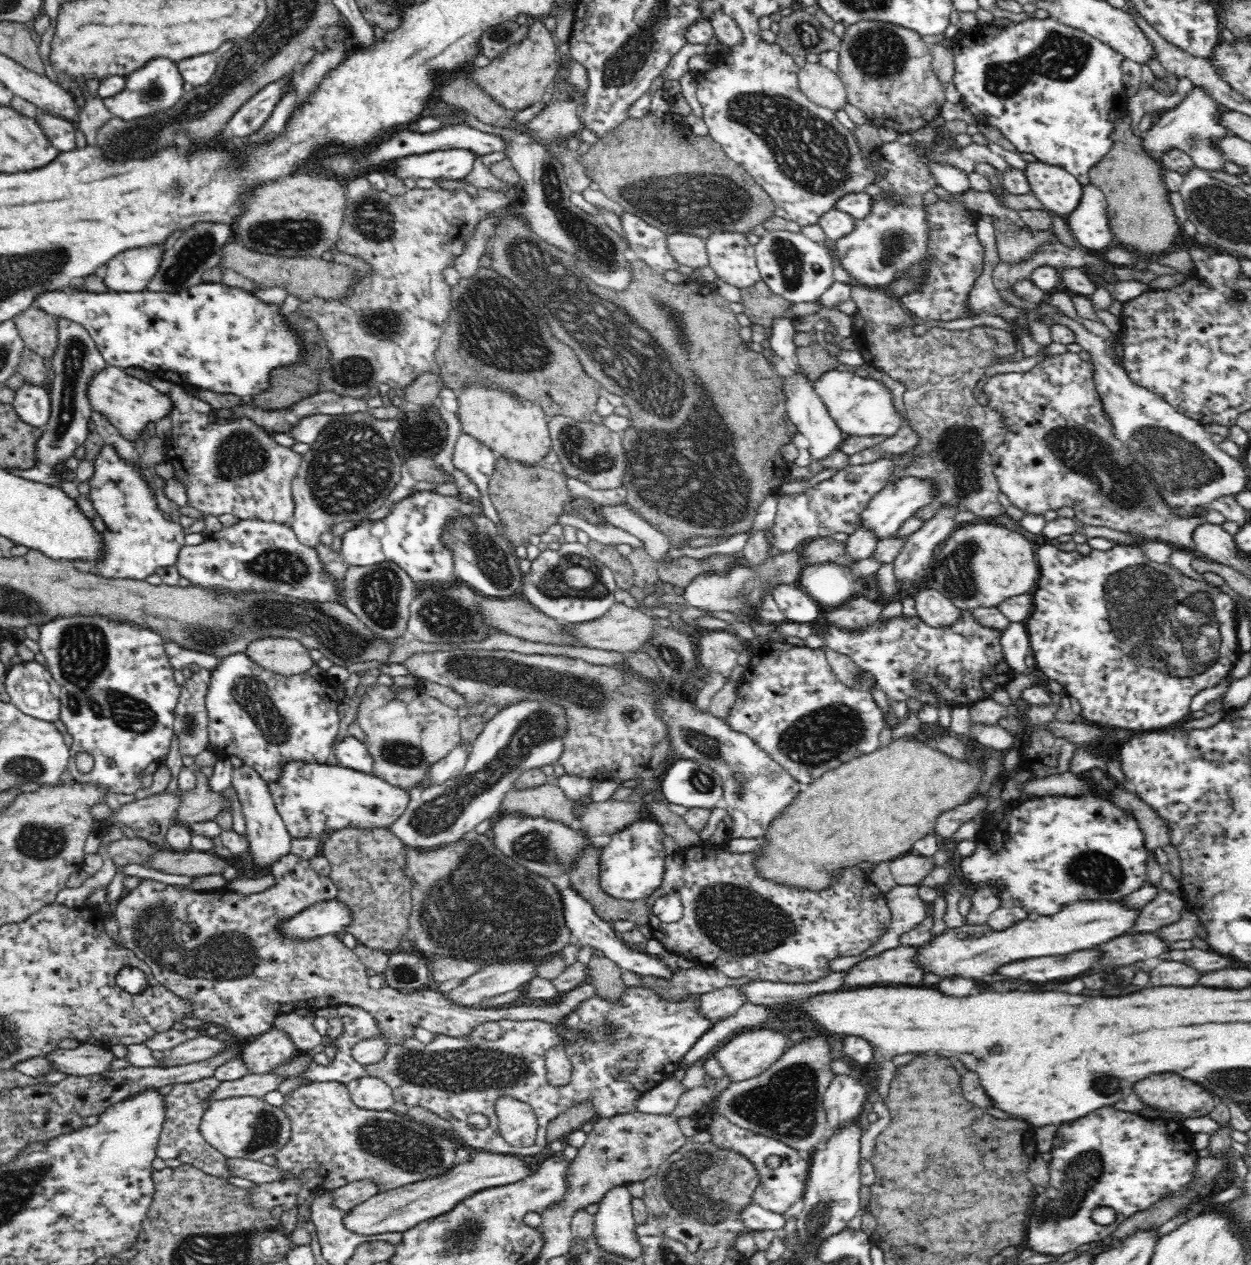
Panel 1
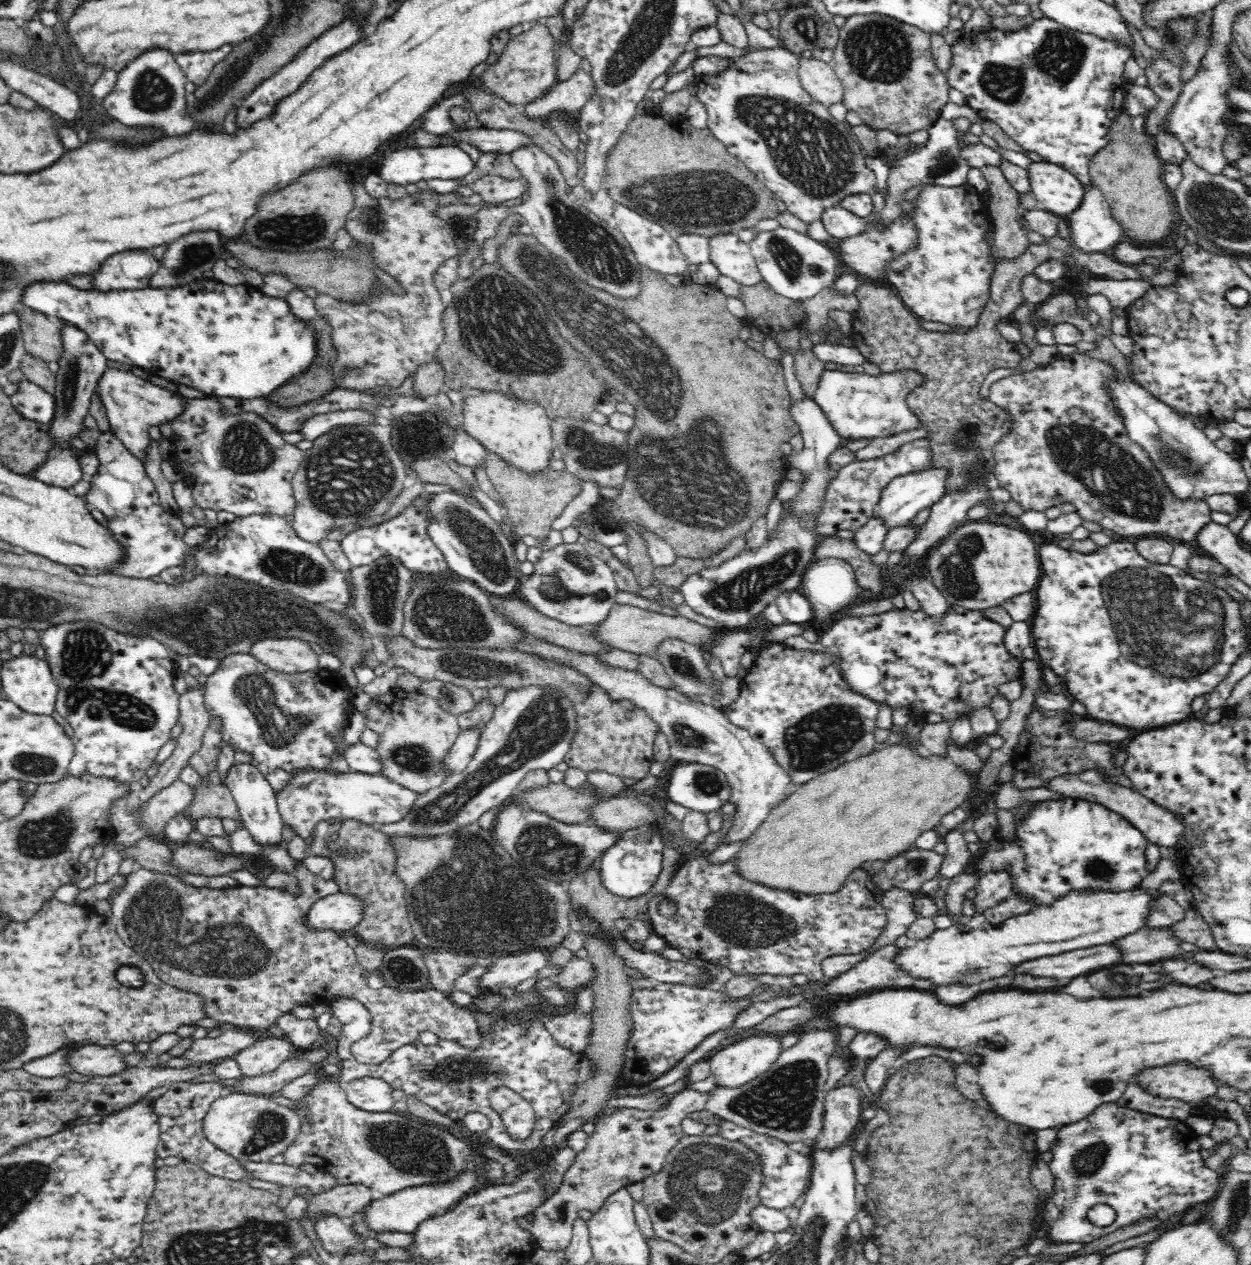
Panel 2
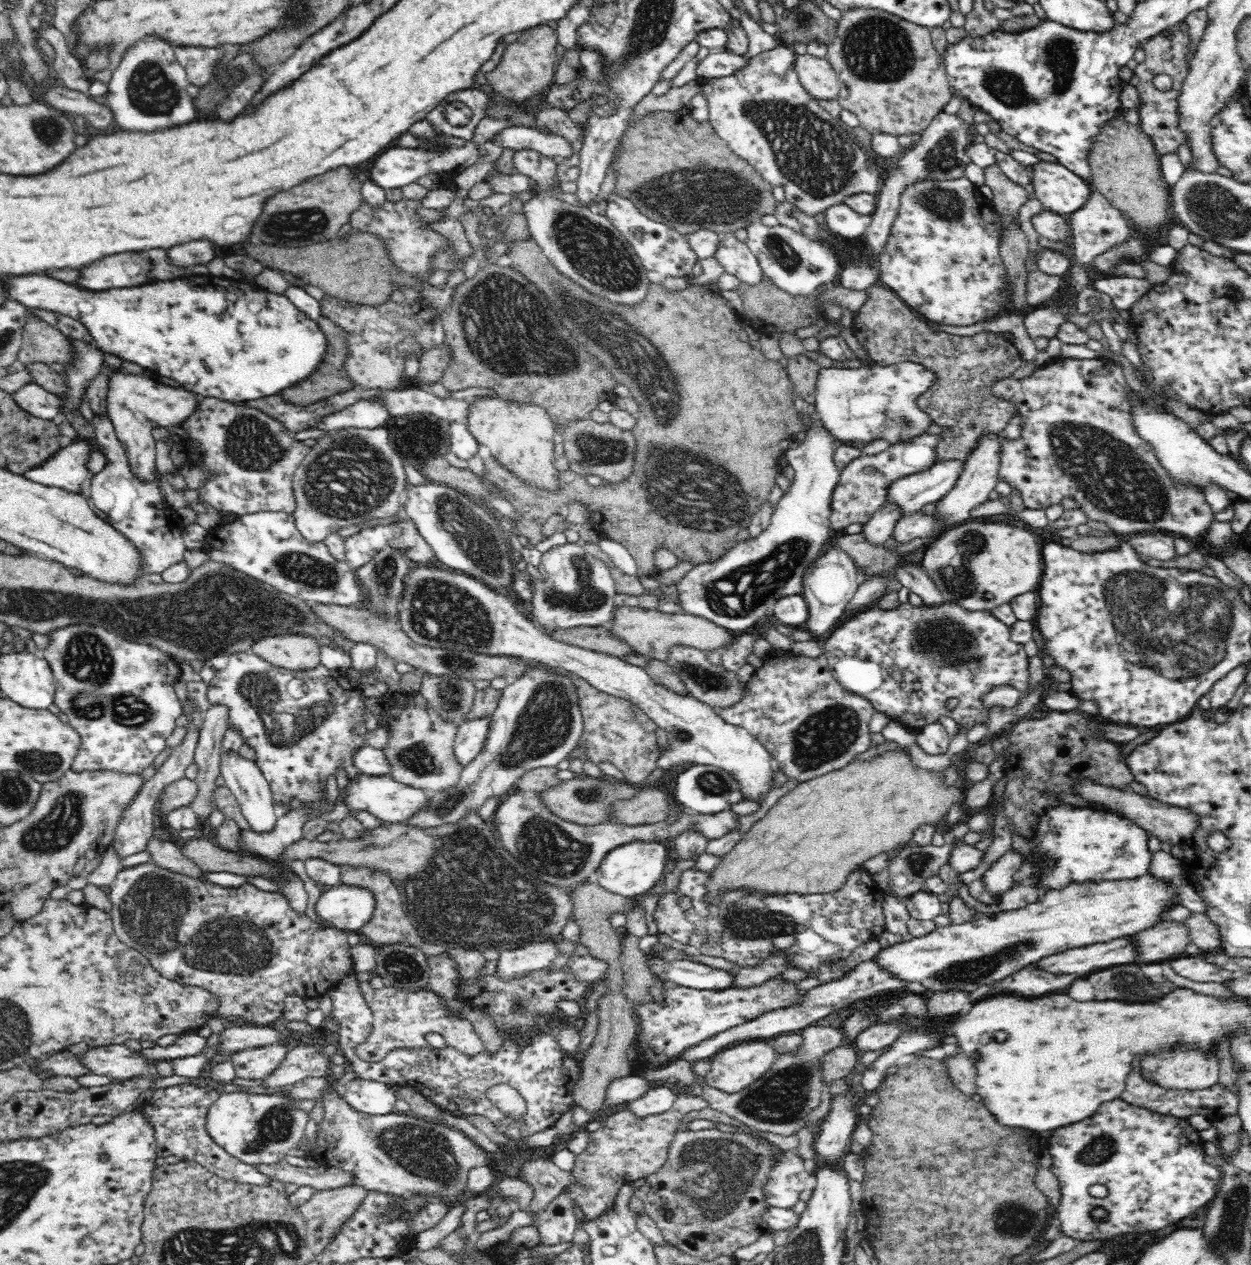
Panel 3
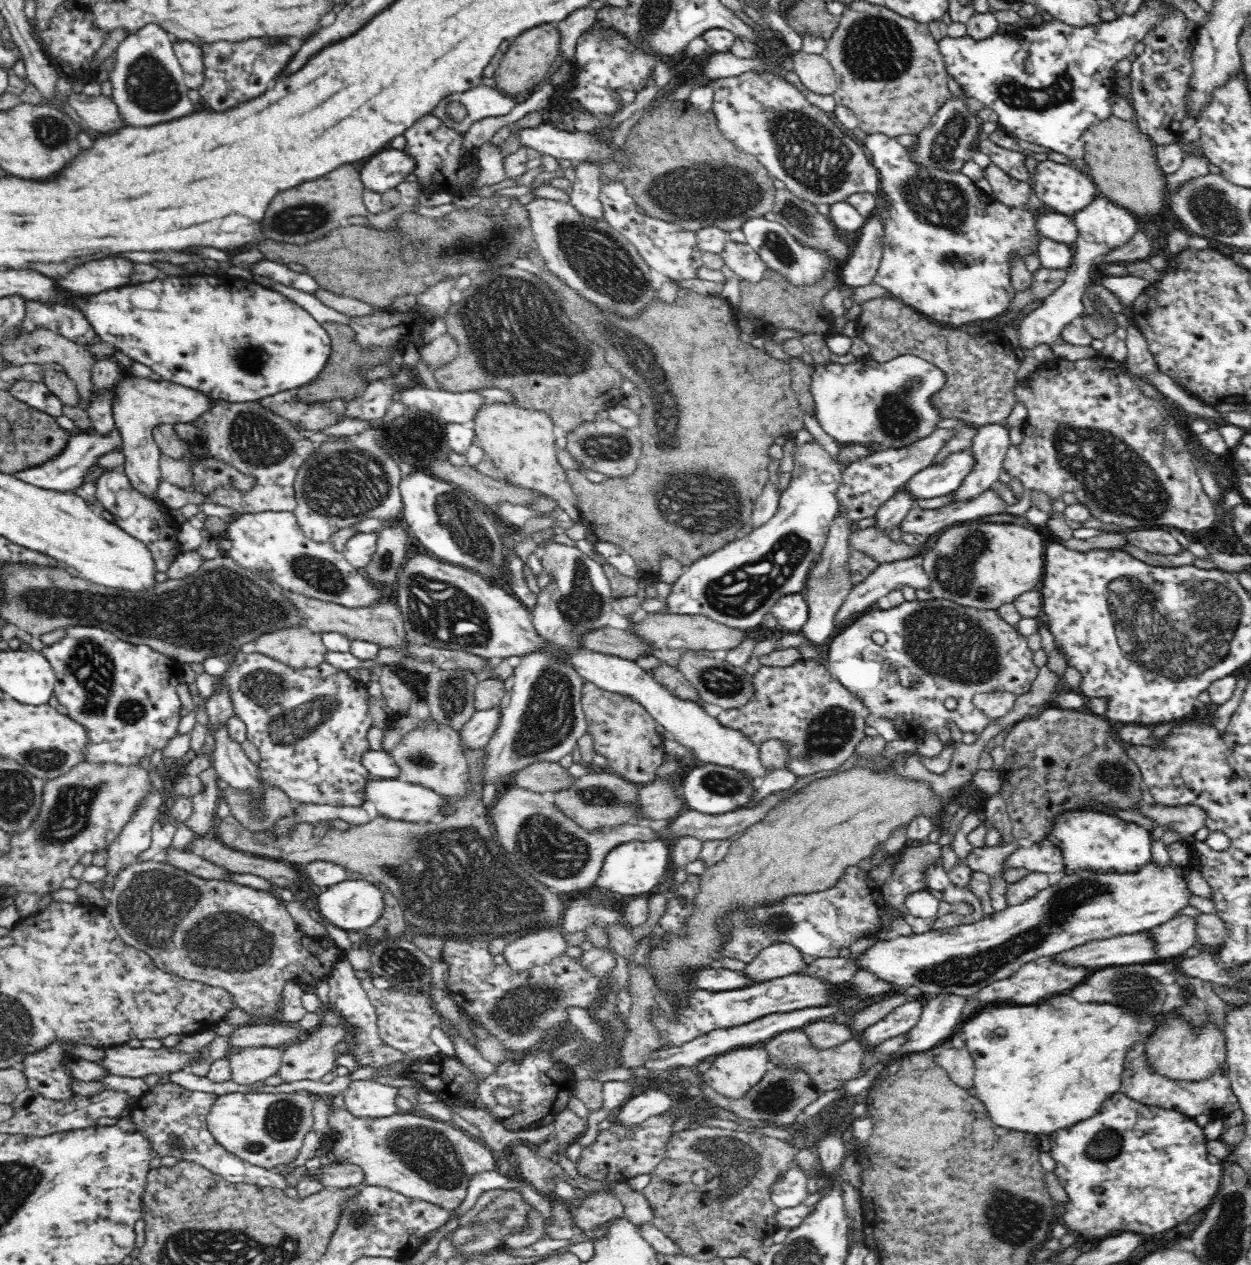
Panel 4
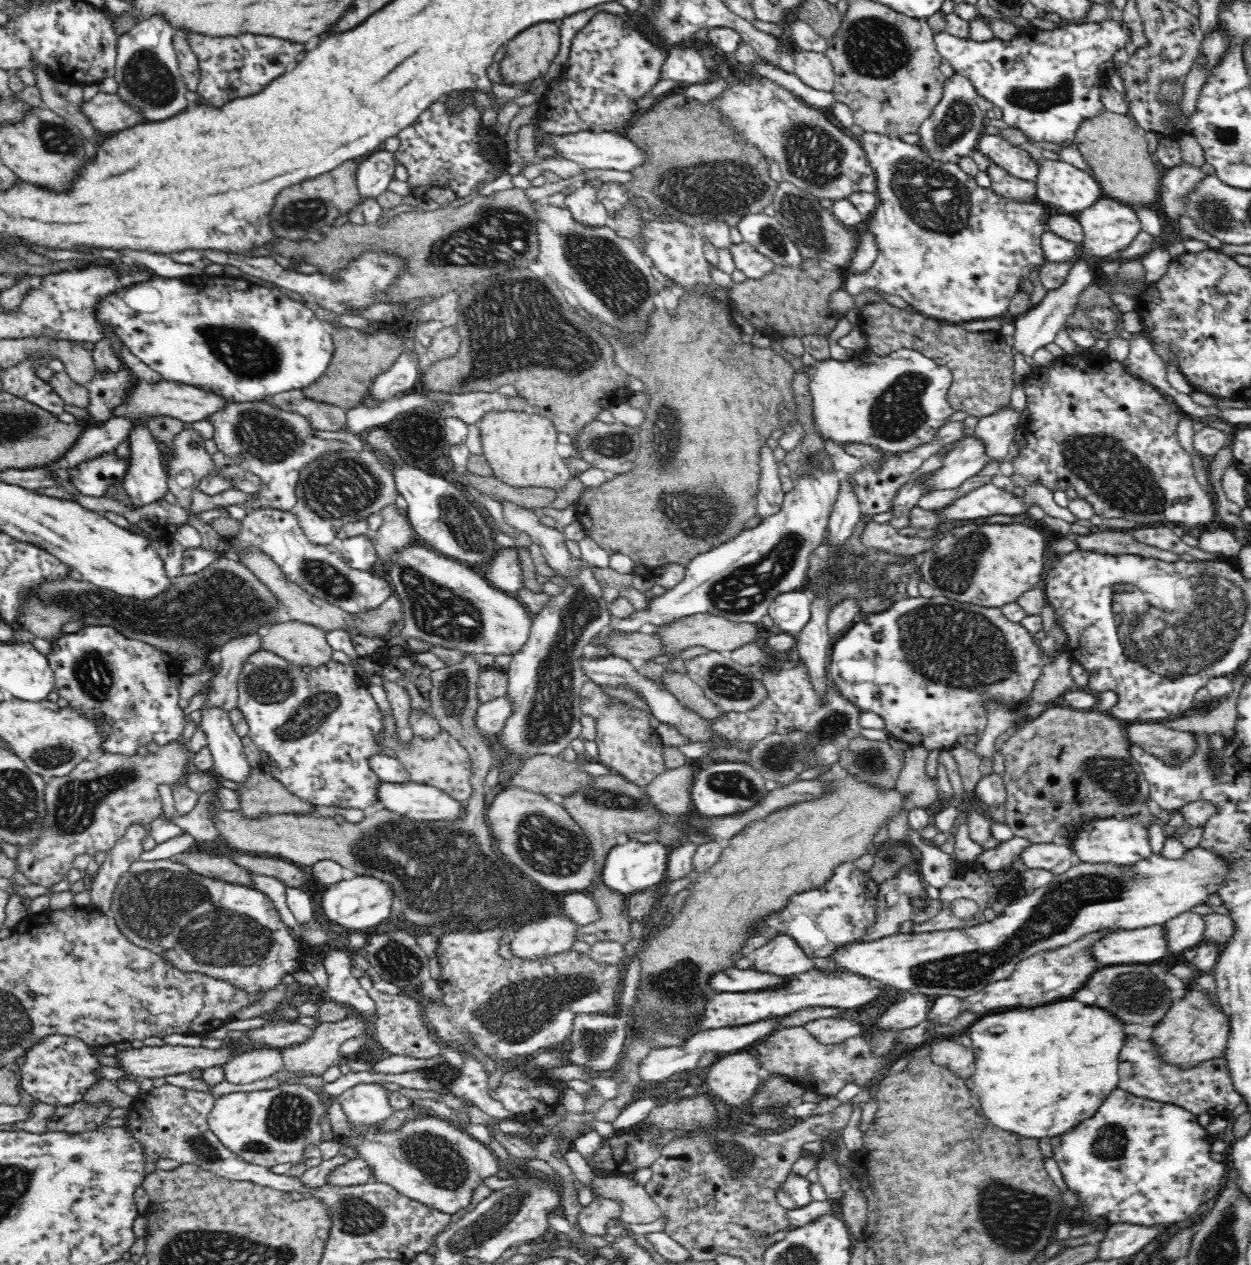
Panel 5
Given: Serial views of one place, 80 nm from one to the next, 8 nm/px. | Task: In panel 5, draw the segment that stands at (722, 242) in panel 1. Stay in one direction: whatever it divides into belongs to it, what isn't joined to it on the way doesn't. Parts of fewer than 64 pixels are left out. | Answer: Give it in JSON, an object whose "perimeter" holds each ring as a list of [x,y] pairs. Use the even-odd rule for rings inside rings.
{"perimeter":[[[745,241],[741,244],[732,244],[728,249],[736,269],[740,270],[746,278],[760,279],[764,274],[774,270],[775,262],[770,257],[757,252]]]}

